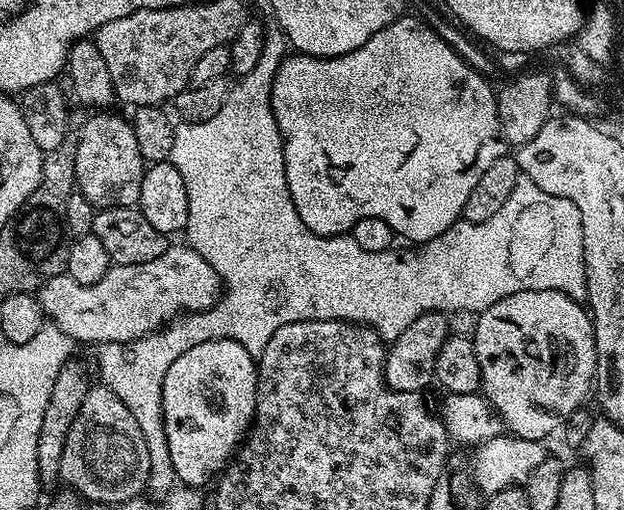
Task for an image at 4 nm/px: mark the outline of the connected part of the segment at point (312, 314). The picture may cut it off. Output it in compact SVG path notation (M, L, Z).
M278 24L268 25L263 32L261 60L257 60L257 65L246 76L238 79L228 89L225 104L221 104L221 112L217 112L217 116L213 116L204 122L183 122L176 125L175 128L173 152L169 161L177 168L177 172L181 172L181 180L185 180L185 193L189 196L189 220L187 221L185 231L185 237L187 237L185 238L185 242L186 245L191 246L197 253L200 253L212 266L213 271L217 272L223 289L219 295L218 302L207 310L184 313L178 320L172 321L162 332L155 332L150 336L137 338L131 342L105 342L98 347L99 374L103 377L100 378L102 385L110 388L123 401L125 408L129 408L129 412L133 412L133 420L137 420L137 424L145 436L145 444L149 448L149 460L151 461L151 481L149 486L152 491L155 489L160 490L160 492L166 492L174 487L177 482L175 469L169 460L169 448L167 447L165 428L163 427L163 385L165 384L165 372L169 372L169 364L173 364L173 360L177 360L177 356L181 356L181 352L185 352L197 344L208 342L214 338L231 338L237 344L241 344L241 348L245 348L245 352L249 352L253 356L258 356L265 352L265 344L269 344L269 336L273 336L273 332L277 332L277 328L281 328L285 324L300 322L301 320L353 322L360 326L366 326L368 330L375 331L383 339L384 343L390 344L395 341L397 336L401 336L401 332L405 332L405 328L409 328L409 324L413 324L413 320L417 320L422 314L452 312L451 310L472 310L472 312L478 312L489 308L493 304L497 304L497 300L505 300L505 296L513 296L513 292L556 290L557 292L565 292L568 296L576 300L583 300L587 297L587 269L585 268L585 256L583 255L581 212L577 212L574 202L561 196L553 196L549 192L537 188L537 184L527 176L520 177L517 188L513 188L509 200L505 200L505 204L494 216L489 216L489 220L485 220L484 222L465 222L460 220L450 226L441 236L422 243L418 248L407 248L411 250L403 250L400 254L395 254L396 251L394 249L387 250L383 254L365 252L365 248L358 246L347 234L335 234L331 238L323 238L321 235L312 232L309 228L305 228L301 216L297 216L297 208L293 204L291 193L289 192L289 184L285 176L283 137L281 136L279 125L275 119L275 113L271 107L273 80L277 76L280 64L283 63L284 58L288 57L288 54L289 43L285 35L283 35L283 29Z

